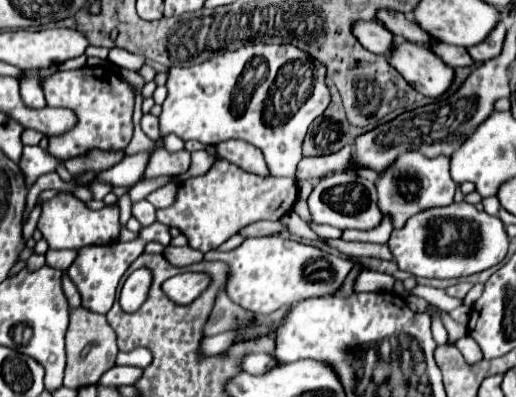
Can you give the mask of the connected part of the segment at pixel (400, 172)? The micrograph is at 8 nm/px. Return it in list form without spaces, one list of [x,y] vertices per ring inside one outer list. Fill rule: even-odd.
[[[404,153],[376,183],[378,187],[378,205],[382,205],[382,213],[390,213],[394,217],[394,227],[402,227],[408,217],[420,213],[428,207],[442,207],[454,201],[456,183],[450,177],[450,159],[448,157],[422,157],[422,153]]]

